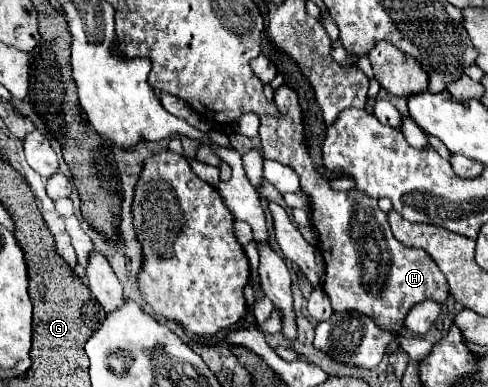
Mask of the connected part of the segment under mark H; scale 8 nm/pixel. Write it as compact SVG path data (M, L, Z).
M282 84L276 88L274 102L280 108L280 116L260 118L262 152L266 158L294 168L294 172L300 176L302 192L310 196L312 228L320 238L316 248L322 252L326 266L324 292L332 302L332 310L356 310L374 318L380 328L400 332L400 324L414 304L426 298L446 302L446 276L440 272L428 252L420 248L408 248L394 238L386 214L378 208L378 200L366 192L358 192L356 188L348 192L336 192L330 186L332 180L314 168L314 162L308 154L301 107L292 87Z

